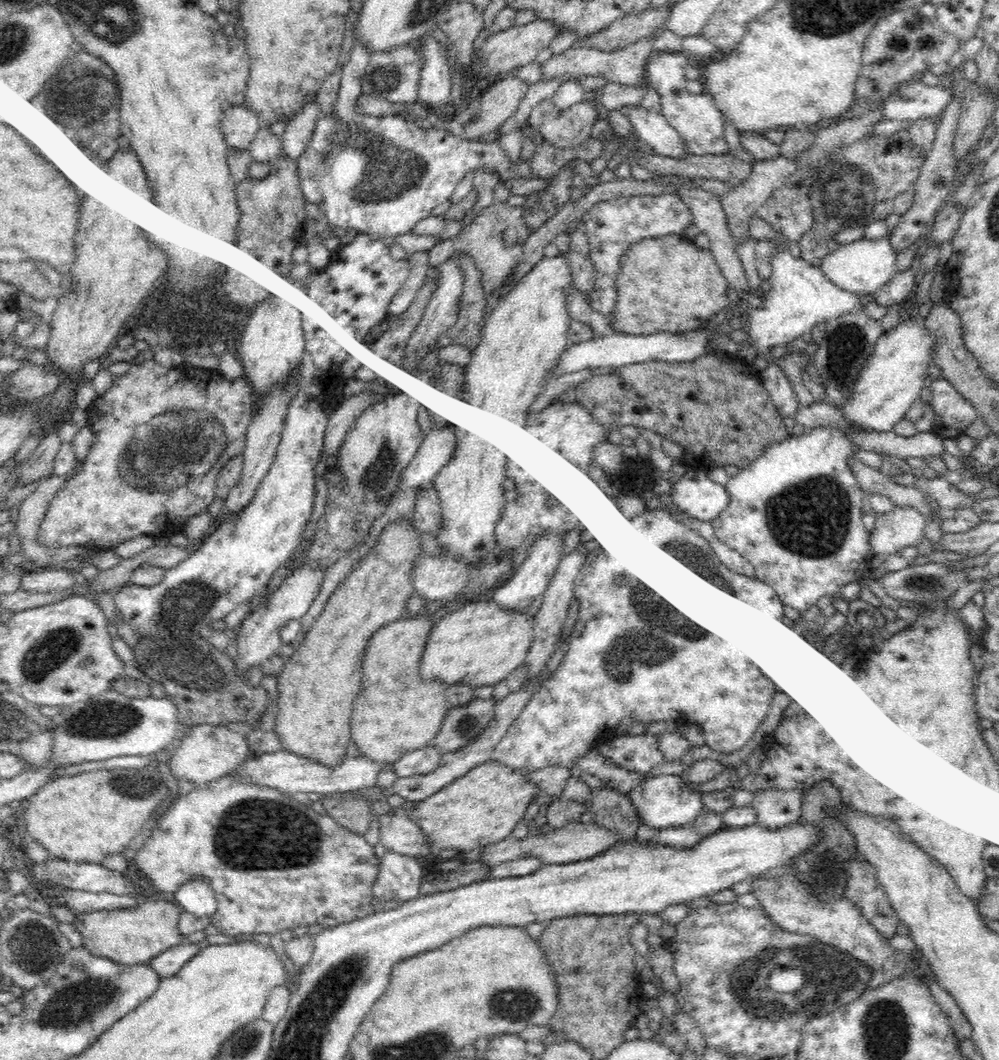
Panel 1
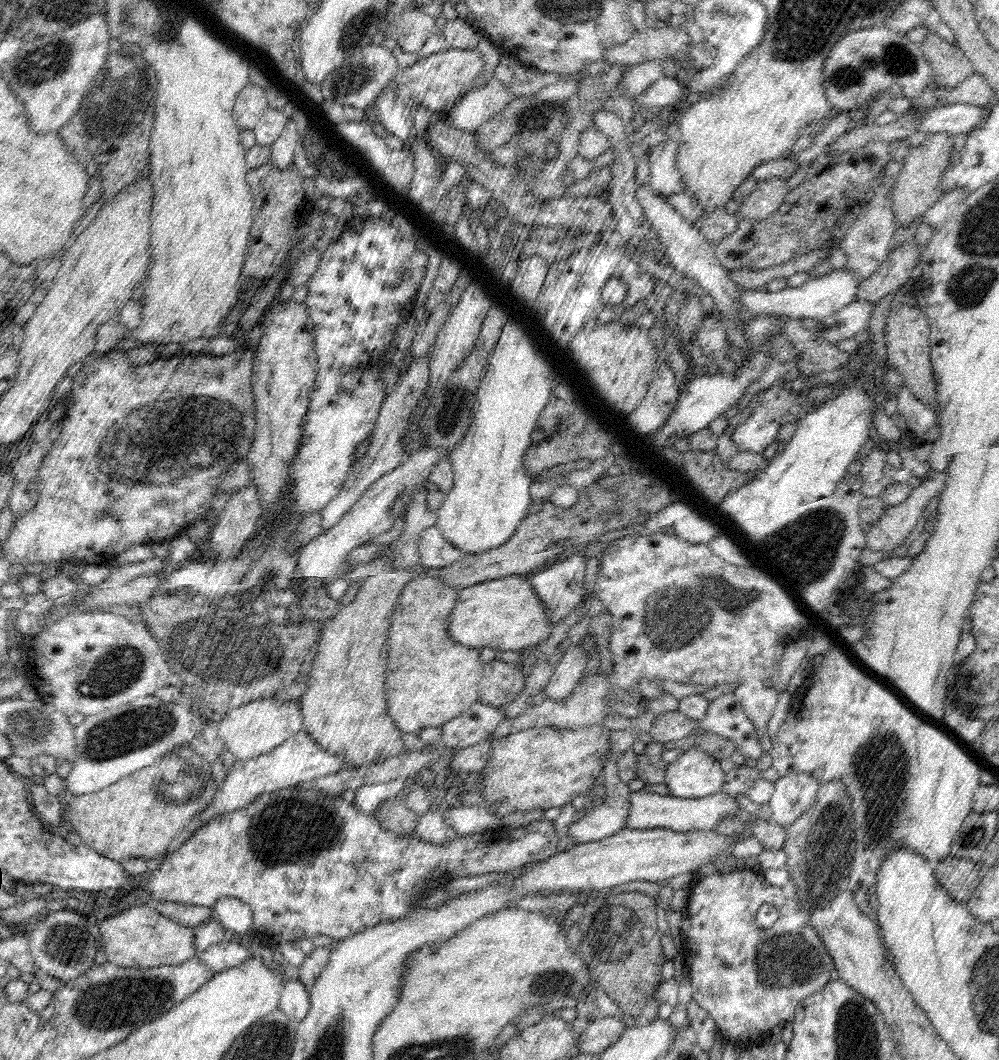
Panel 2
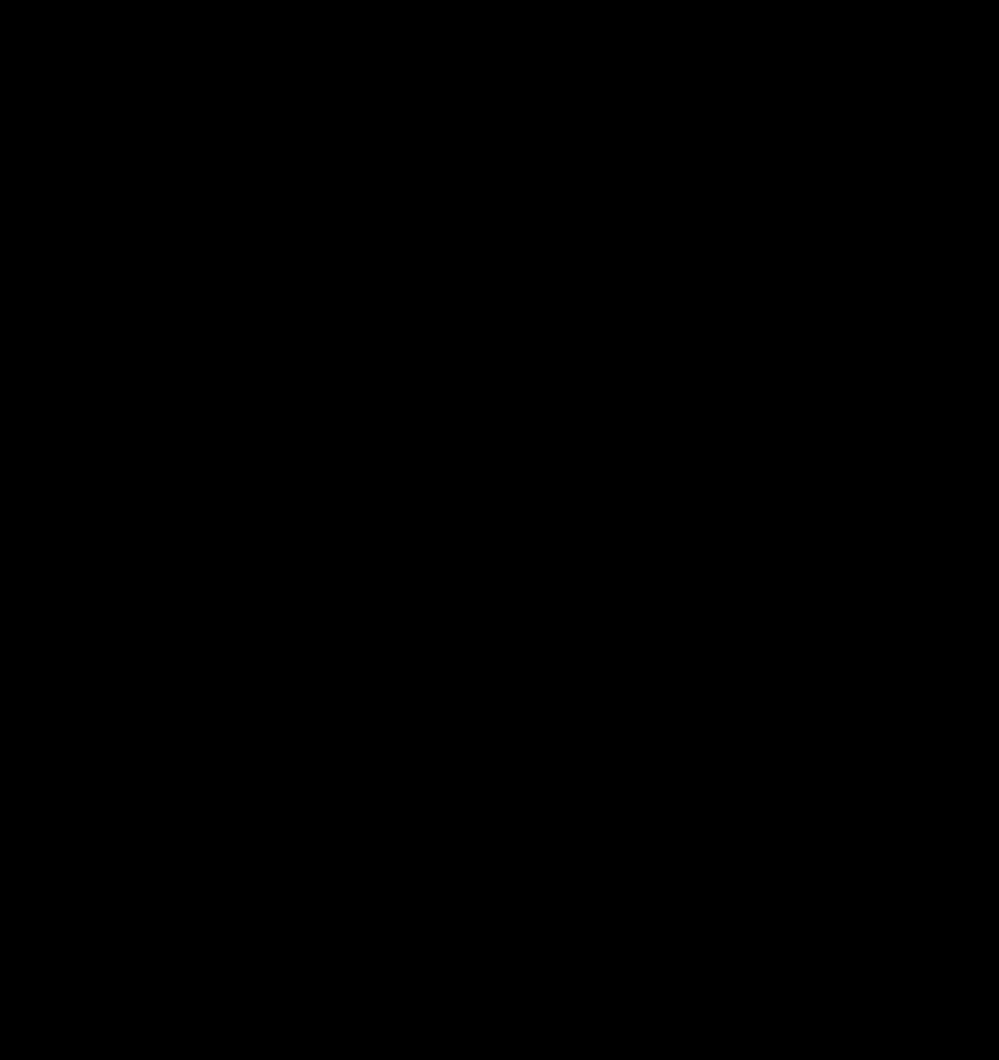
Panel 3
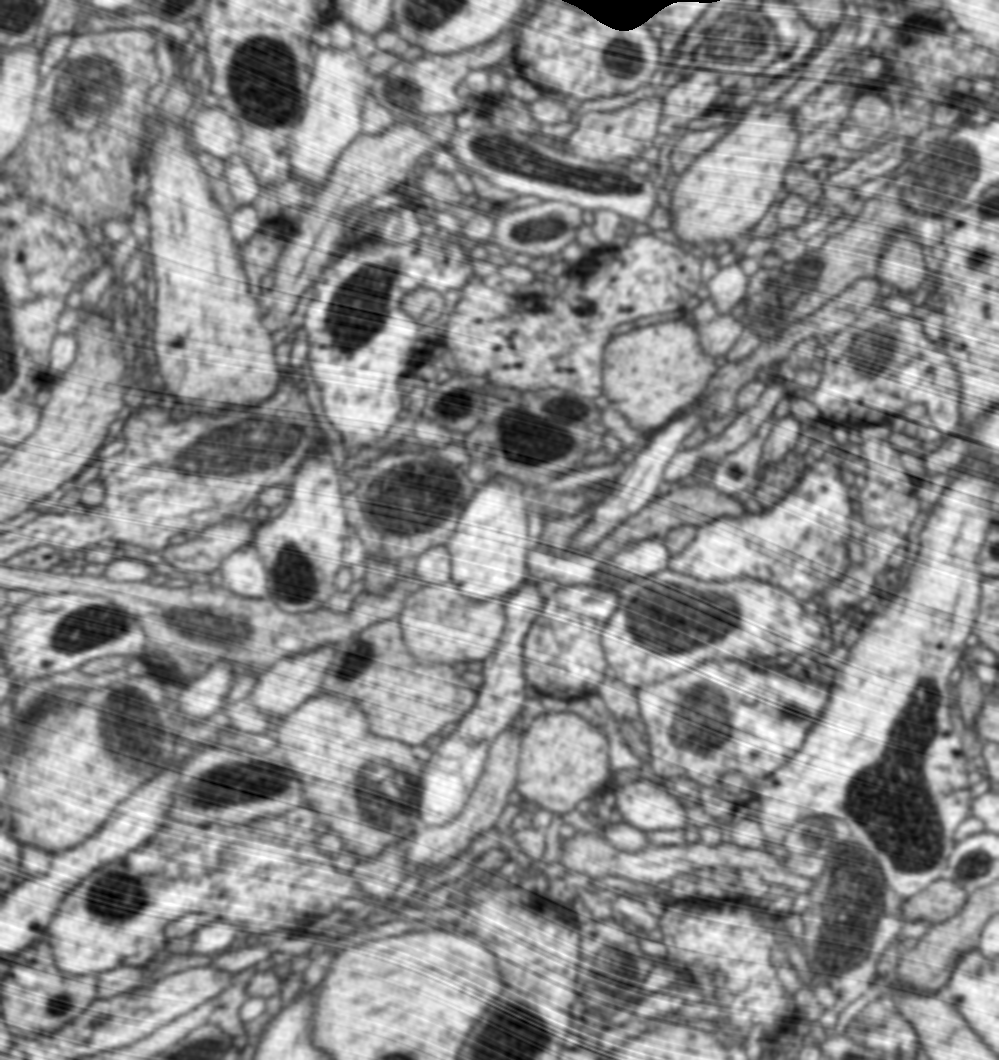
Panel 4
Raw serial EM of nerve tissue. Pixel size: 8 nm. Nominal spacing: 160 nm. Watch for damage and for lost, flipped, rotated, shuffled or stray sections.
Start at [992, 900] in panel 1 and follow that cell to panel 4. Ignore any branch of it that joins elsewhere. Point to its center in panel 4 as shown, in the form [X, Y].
[940, 903]

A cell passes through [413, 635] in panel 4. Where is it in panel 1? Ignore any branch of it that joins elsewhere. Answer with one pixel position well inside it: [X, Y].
[476, 643]

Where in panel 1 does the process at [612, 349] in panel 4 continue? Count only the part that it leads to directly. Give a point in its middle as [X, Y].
[671, 283]

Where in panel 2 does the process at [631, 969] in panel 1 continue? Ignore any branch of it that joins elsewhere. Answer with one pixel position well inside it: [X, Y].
[632, 984]

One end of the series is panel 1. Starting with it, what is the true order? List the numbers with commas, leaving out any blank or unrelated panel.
1, 2, 4

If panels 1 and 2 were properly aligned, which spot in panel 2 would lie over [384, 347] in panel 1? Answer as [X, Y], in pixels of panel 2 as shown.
[398, 342]

